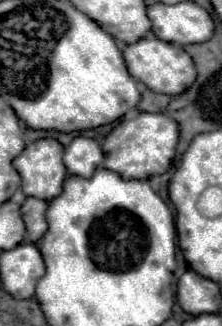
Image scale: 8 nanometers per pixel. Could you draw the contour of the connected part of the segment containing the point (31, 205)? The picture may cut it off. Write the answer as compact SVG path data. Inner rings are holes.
M25 198L25 202L21 204L21 216L27 228L29 242L37 242L43 236L43 232L47 230L45 210L47 210L47 202L39 198Z

